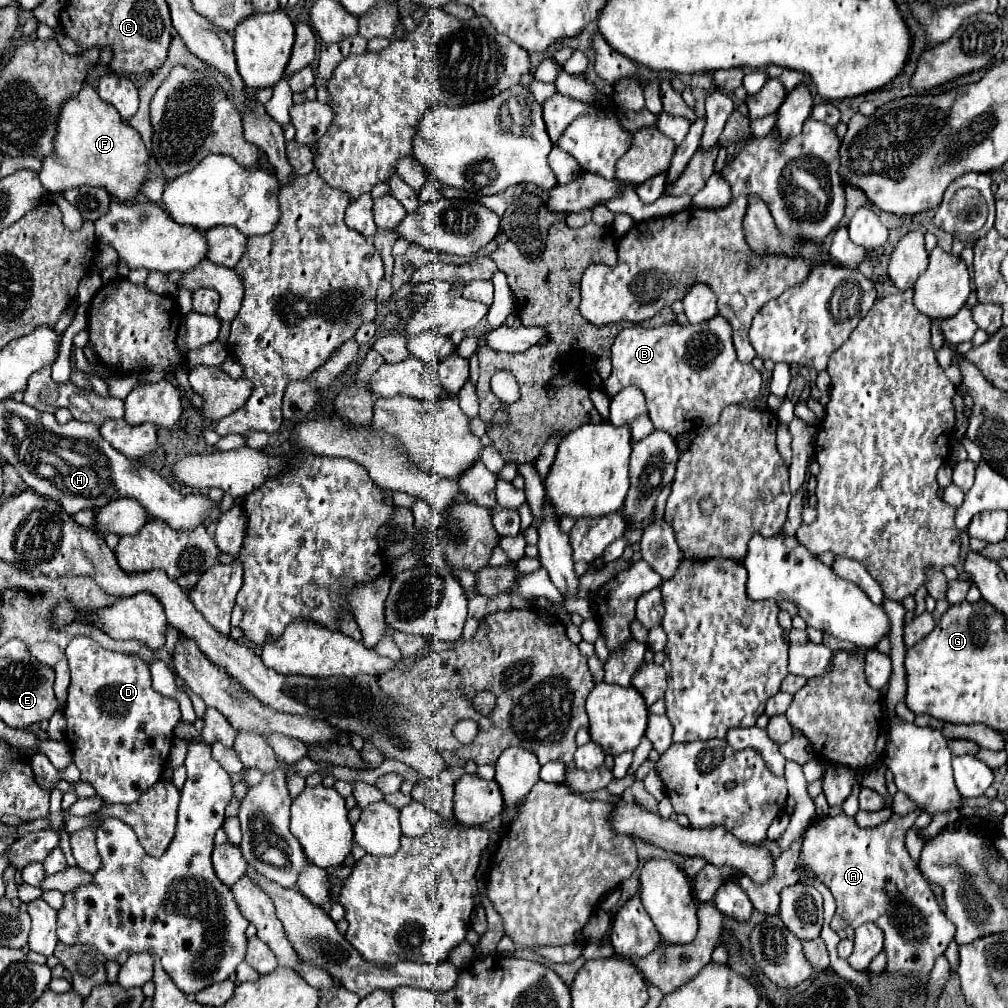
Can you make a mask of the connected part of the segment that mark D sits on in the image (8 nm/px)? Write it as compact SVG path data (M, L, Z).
M77 636L67 646L65 654L69 660L71 684L63 716L67 720L65 738L73 748L73 762L81 772L81 780L89 782L99 798L111 804L131 804L159 780L161 770L167 764L173 744L173 728L181 720L179 704L151 688L149 666L137 656L109 652L85 636Z

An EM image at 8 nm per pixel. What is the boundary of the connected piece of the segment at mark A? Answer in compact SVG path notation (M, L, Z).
M909 812L905 816L892 814L891 819L873 829L860 828L857 826L855 818L849 818L847 814L817 818L805 832L803 850L799 856L799 868L803 868L803 866L811 868L833 894L833 898L837 902L837 910L835 910L831 928L835 932L841 930L845 924L855 928L859 924L873 922L885 934L885 952L887 952L889 970L929 974L935 958L941 956L945 952L947 944L953 940L955 926L939 910L925 878L915 868L915 862L911 860L911 856L905 848L905 832L915 824L917 816L919 814L915 814L915 812Z

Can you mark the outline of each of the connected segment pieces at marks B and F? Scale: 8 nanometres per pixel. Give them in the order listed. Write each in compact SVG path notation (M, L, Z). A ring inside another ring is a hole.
M713 316L701 324L663 324L657 328L643 328L643 326L629 326L623 328L613 346L611 346L611 376L603 382L603 392L607 398L613 398L627 386L635 386L643 392L649 418L657 430L669 432L671 436L679 436L691 428L709 428L719 422L723 408L733 404L753 402L761 392L761 372L751 364L741 364L737 360L733 340L731 340L731 326L725 322L723 316Z
M83 84L79 94L63 102L57 132L53 138L53 156L43 158L41 184L49 192L65 192L79 186L103 186L119 200L133 200L145 182L149 154L139 134L119 118L119 112L103 102L93 86Z

